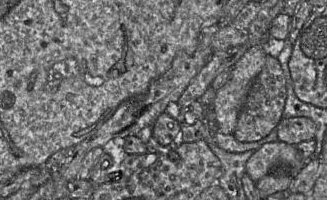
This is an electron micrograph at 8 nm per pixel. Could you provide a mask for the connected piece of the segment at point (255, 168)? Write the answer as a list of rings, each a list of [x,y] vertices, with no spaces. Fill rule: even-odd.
[[[281,141],[266,143],[257,149],[246,162],[246,173],[254,182],[267,175],[276,167],[285,167],[298,173],[305,165],[296,146]]]

